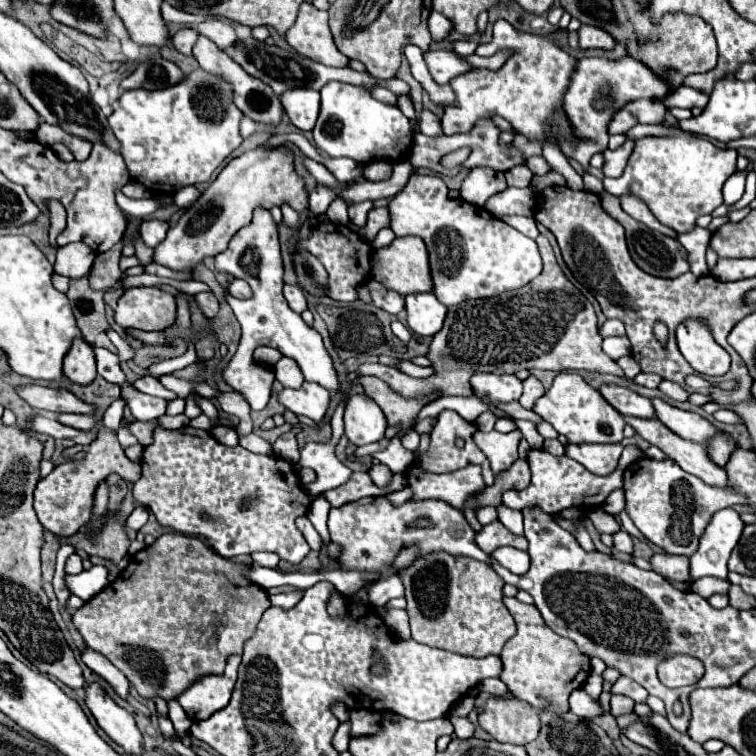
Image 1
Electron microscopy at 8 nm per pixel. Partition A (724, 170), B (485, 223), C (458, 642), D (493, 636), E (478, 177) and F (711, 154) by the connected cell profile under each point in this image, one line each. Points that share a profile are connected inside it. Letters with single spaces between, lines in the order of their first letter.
A F
B
C D
E

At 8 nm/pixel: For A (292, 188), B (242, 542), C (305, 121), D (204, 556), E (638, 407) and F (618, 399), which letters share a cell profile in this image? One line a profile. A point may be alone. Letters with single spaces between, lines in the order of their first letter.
A
B
C
D
E F

